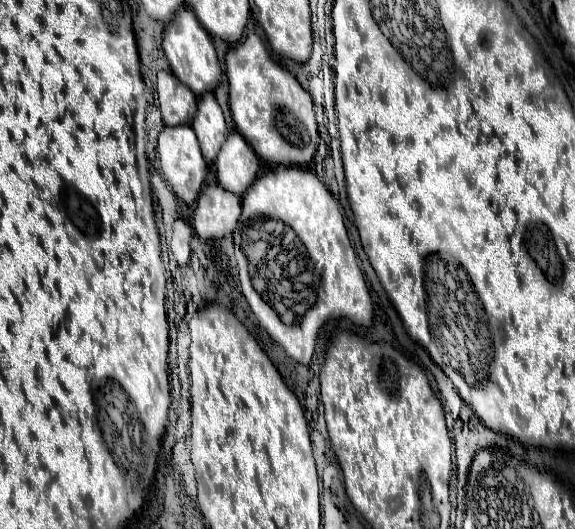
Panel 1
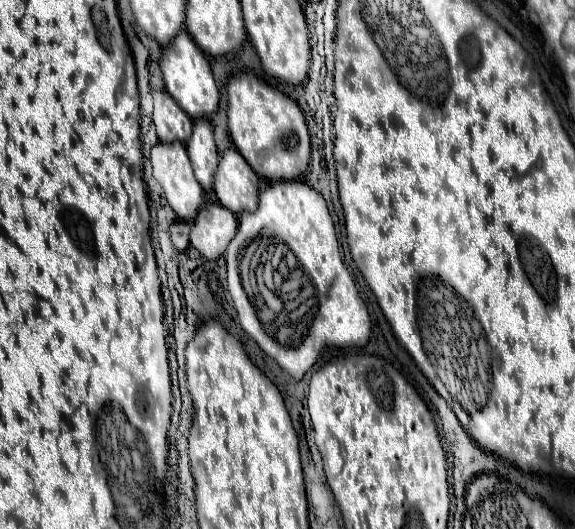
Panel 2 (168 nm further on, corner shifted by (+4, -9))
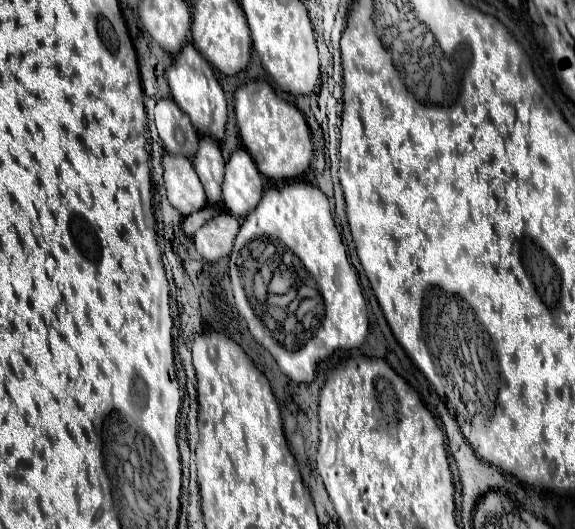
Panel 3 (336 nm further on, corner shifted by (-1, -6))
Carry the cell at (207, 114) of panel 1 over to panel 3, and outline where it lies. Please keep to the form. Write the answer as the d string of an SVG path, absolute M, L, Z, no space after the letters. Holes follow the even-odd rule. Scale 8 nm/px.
M200 136L196 158L192 160L194 168L204 184L208 204L216 204L222 198L222 178L224 178L224 158L220 152L220 144L216 140L208 140L208 136Z

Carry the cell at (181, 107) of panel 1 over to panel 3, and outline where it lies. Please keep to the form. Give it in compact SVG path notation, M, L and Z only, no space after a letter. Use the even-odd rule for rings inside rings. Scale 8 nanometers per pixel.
M172 98L158 100L154 108L154 120L168 154L182 154L186 158L192 158L196 154L200 134L196 128L192 128L188 116L176 108L176 102Z

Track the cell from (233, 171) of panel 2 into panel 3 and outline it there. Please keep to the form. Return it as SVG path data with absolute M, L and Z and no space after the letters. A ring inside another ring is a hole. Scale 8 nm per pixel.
M244 148L236 150L226 162L226 176L222 182L222 200L226 210L236 218L244 218L260 202L264 192L262 176Z

